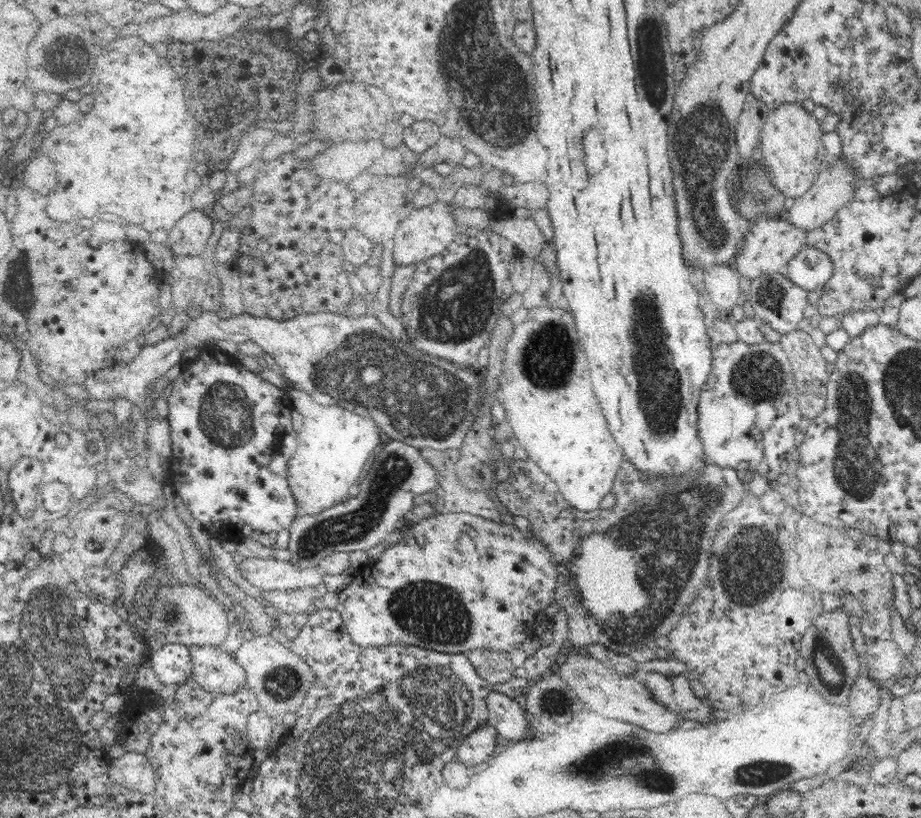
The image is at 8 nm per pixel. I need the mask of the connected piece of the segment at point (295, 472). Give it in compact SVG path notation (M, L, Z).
M287 386L286 398L292 406L294 415L298 418L297 449L287 461L288 488L292 491L292 499L296 499L296 517L317 515L322 511L341 503L348 498L348 486L358 480L358 474L364 476L373 455L383 445L385 440L381 430L377 428L372 416L363 416L355 412L344 410L338 406L322 406L312 399L306 392Z

